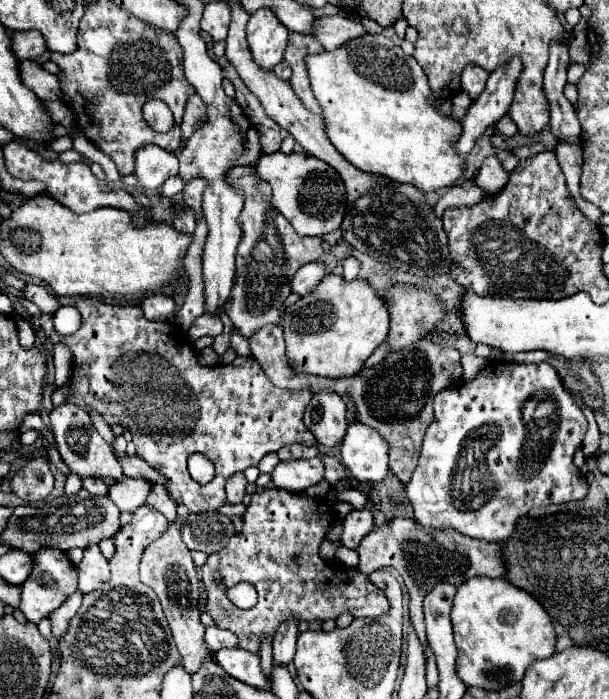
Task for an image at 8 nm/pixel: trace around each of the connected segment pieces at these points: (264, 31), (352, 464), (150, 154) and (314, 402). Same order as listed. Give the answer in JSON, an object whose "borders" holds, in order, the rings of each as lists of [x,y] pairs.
{"borders":[[[[261,8],[249,16],[247,40],[253,58],[261,68],[273,70],[273,66],[283,60],[287,36],[289,30],[279,22],[279,18],[275,18],[271,10]]],[[[353,422],[341,444],[343,464],[361,482],[377,484],[389,474],[389,446],[371,426]]],[[[143,146],[135,154],[135,176],[145,188],[159,188],[167,178],[179,174],[179,160],[175,154],[159,146]]],[[[315,394],[305,410],[305,426],[313,432],[315,440],[333,448],[340,444],[346,434],[346,405],[337,394]]]]}

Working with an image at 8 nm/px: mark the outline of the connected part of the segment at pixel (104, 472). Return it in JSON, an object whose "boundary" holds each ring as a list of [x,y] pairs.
{"boundary":[[[61,404],[61,406],[53,408],[53,412],[51,412],[51,430],[55,434],[55,444],[61,452],[61,458],[71,468],[73,474],[77,474],[79,478],[89,478],[89,476],[113,478],[113,480],[123,478],[123,470],[121,470],[119,462],[113,456],[111,444],[105,442],[97,434],[95,426],[91,424],[89,414],[81,406]]]}

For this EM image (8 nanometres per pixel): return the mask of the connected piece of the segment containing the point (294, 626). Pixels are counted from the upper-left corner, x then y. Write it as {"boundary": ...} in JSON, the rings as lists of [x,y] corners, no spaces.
{"boundary":[[[285,622],[279,626],[273,638],[273,660],[277,664],[289,664],[295,654],[295,642],[299,634],[299,622]]]}

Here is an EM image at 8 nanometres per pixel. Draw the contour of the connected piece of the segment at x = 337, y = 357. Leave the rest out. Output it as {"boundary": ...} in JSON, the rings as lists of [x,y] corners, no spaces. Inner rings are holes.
{"boundary":[[[327,274],[311,294],[289,304],[283,314],[287,358],[295,372],[313,376],[355,376],[389,332],[389,310],[385,300],[365,278],[347,282],[343,276]]]}

